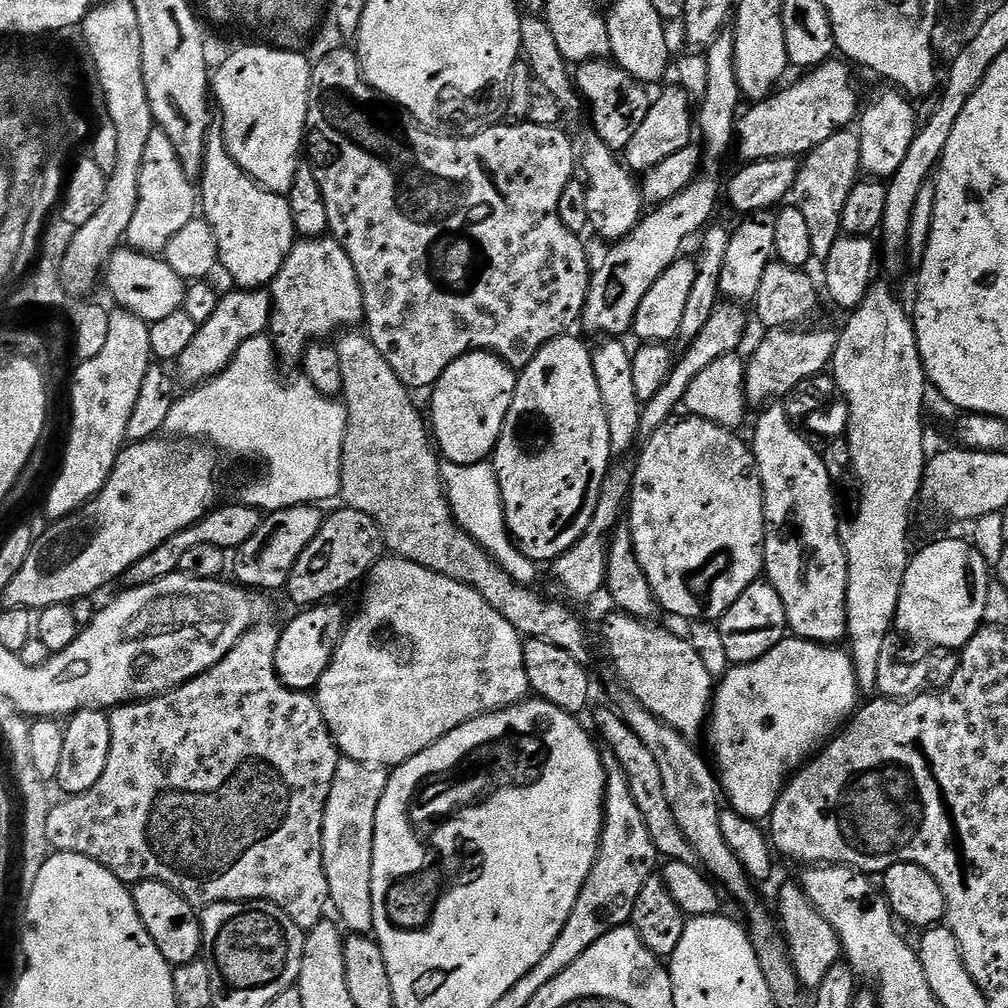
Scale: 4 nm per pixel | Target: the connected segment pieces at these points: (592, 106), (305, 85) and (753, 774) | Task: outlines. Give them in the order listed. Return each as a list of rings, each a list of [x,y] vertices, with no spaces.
[[[588,60],[579,65],[574,72],[574,83],[583,103],[588,103],[588,108],[592,111],[591,127],[598,138],[602,138],[602,142],[614,150],[623,150],[630,138],[634,138],[638,126],[646,122],[650,103],[649,89],[629,72],[622,70],[619,64],[608,60]]]
[[[248,44],[230,53],[220,69],[215,69],[210,92],[224,119],[222,131],[228,156],[263,188],[286,194],[294,186],[296,171],[302,167],[313,61],[307,60],[303,51],[264,44]]]
[[[786,638],[762,658],[729,667],[714,688],[706,737],[712,747],[710,760],[715,775],[733,810],[747,820],[767,821],[790,777],[847,725],[857,711],[856,696],[860,695],[851,655],[843,647],[815,644],[812,640]]]

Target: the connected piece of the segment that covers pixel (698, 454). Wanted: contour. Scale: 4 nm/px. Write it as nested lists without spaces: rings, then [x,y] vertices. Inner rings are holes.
[[[687,414],[677,415],[667,420],[654,434],[643,441],[639,449],[640,457],[634,460],[632,470],[632,494],[626,505],[626,526],[632,531],[632,541],[638,562],[646,574],[652,587],[652,595],[656,603],[664,612],[680,614],[693,622],[716,622],[720,617],[738,602],[742,590],[746,586],[757,583],[764,571],[764,488],[760,484],[760,474],[756,471],[756,457],[753,456],[751,447],[742,437],[736,436],[733,429],[723,428],[714,422],[706,422],[697,416]]]

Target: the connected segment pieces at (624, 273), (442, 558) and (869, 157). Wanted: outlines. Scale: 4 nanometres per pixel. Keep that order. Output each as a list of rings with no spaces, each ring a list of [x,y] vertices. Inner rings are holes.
[[[725,30],[721,32],[719,38],[715,40],[712,44],[709,44],[706,49],[706,55],[708,58],[708,73],[710,74],[710,79],[706,81],[706,98],[699,103],[698,106],[698,136],[700,139],[700,136],[702,139],[704,139],[704,144],[702,143],[702,168],[703,171],[697,175],[696,179],[692,180],[690,182],[690,186],[686,186],[686,190],[682,190],[678,193],[674,198],[670,198],[668,201],[666,201],[665,204],[657,204],[655,207],[651,209],[641,219],[640,224],[637,228],[635,228],[632,233],[630,233],[628,236],[625,236],[623,240],[615,241],[611,245],[612,248],[609,250],[608,253],[604,256],[604,261],[600,264],[600,269],[597,267],[595,271],[593,271],[592,274],[592,284],[588,288],[588,297],[586,298],[586,306],[584,307],[584,315],[582,317],[582,328],[584,324],[584,328],[588,332],[604,332],[600,333],[603,334],[605,337],[608,338],[620,338],[623,337],[625,334],[623,332],[626,332],[626,334],[632,332],[632,323],[636,320],[636,315],[638,314],[638,306],[642,306],[642,298],[646,298],[646,290],[650,290],[650,286],[654,286],[654,282],[658,282],[658,278],[663,274],[664,271],[668,267],[670,267],[671,264],[674,263],[675,260],[681,259],[682,253],[680,252],[684,248],[684,243],[687,242],[688,236],[695,237],[697,233],[699,233],[701,230],[709,227],[710,221],[713,219],[711,218],[712,215],[716,212],[716,203],[721,203],[722,200],[722,180],[720,184],[720,180],[718,177],[716,177],[715,168],[719,166],[720,159],[723,158],[724,155],[727,154],[728,151],[733,151],[734,148],[734,141],[736,139],[736,125],[738,123],[738,111],[736,112],[736,107],[739,106],[739,104],[742,104],[742,97],[740,94],[740,87],[738,86],[738,80],[736,78],[736,59],[734,58],[734,38],[732,37],[731,31]]]
[[[360,330],[345,331],[334,344],[338,363],[342,366],[342,403],[348,412],[346,434],[342,438],[339,494],[343,507],[362,510],[366,518],[374,518],[384,539],[384,547],[393,557],[426,566],[426,570],[434,570],[454,582],[462,582],[478,590],[478,594],[482,594],[486,602],[490,602],[490,606],[494,606],[494,610],[498,610],[498,614],[502,614],[502,618],[506,618],[506,622],[510,622],[510,626],[520,632],[521,637],[550,642],[550,646],[566,650],[566,654],[570,654],[574,662],[591,665],[592,648],[588,645],[588,634],[583,622],[567,608],[569,605],[548,605],[538,593],[531,592],[531,587],[510,578],[501,564],[458,526],[448,504],[448,493],[444,490],[444,479],[440,473],[442,460],[434,447],[425,413],[423,416],[416,409],[416,404],[412,401],[413,393],[398,378],[398,374],[390,370],[390,362],[386,362],[386,358],[378,354],[378,346],[374,346],[372,339],[363,331],[356,331]]]
[[[899,90],[888,91],[892,92],[882,93],[869,108],[867,105],[858,116],[861,173],[865,177],[875,178],[881,182],[887,181],[898,170],[898,166],[902,166],[918,131],[917,109],[913,101]]]

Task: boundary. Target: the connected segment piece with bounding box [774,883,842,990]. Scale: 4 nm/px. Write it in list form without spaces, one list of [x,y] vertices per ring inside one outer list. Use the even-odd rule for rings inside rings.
[[[799,883],[781,886],[774,912],[778,917],[784,942],[788,945],[788,957],[792,960],[801,985],[808,990],[819,988],[826,974],[830,974],[832,967],[842,960],[840,939],[838,934],[834,934],[834,926],[830,926],[830,922],[826,922],[826,918],[818,914],[814,902],[810,902]]]

